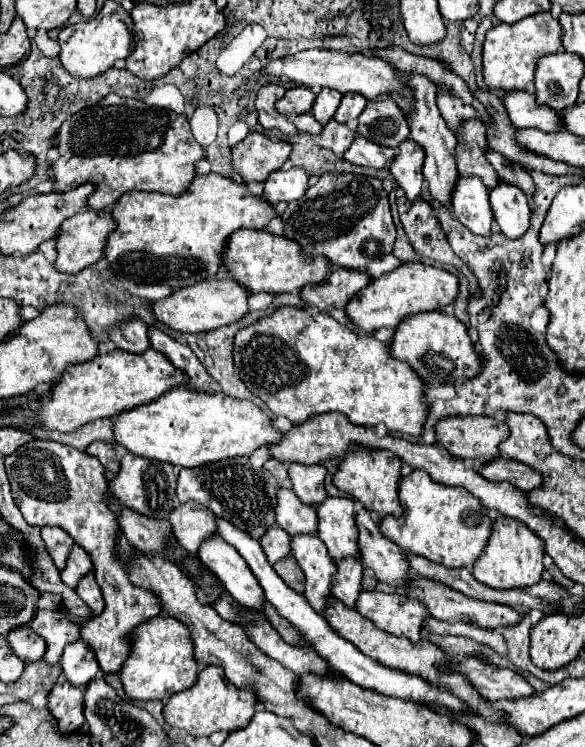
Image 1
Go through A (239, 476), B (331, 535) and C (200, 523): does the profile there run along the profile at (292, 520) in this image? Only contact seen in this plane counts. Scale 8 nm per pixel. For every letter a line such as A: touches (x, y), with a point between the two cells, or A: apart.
A: touches (275, 506)
B: touches (317, 520)
C: apart

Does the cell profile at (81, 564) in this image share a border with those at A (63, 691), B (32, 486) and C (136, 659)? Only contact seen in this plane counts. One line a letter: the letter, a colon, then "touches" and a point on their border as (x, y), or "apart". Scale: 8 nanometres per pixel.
A: apart
B: touches (87, 553)
C: apart

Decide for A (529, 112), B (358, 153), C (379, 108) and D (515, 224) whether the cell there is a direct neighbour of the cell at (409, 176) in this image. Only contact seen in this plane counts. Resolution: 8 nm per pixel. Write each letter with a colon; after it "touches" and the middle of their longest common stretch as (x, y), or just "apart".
A: apart
B: touches (393, 158)
C: touches (401, 142)
D: apart

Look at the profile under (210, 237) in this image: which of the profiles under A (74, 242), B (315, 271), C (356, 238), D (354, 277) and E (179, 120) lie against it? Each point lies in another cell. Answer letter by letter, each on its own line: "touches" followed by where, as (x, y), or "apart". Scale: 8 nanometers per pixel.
A: touches (110, 233)
B: touches (232, 233)
C: touches (267, 201)
D: apart
E: touches (158, 191)

